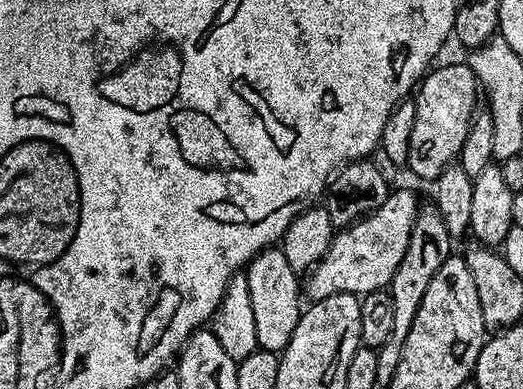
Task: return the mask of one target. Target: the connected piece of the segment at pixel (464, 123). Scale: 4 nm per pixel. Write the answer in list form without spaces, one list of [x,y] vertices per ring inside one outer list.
[[[470,63],[443,64],[432,67],[427,75],[419,81],[417,91],[414,93],[415,117],[413,118],[413,135],[409,138],[409,154],[407,155],[406,167],[411,168],[415,176],[423,180],[434,182],[442,171],[459,159],[459,151],[465,146],[465,138],[469,138],[471,119],[475,117],[477,105],[481,100],[481,85],[473,74]]]

